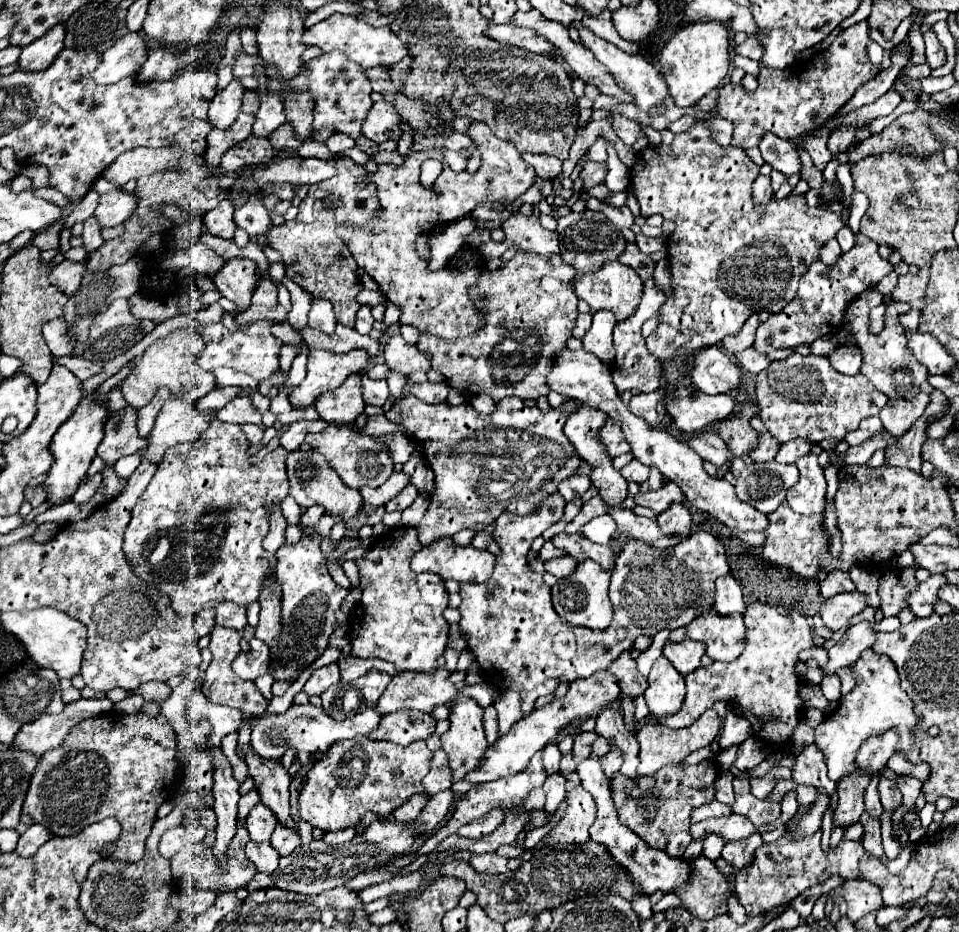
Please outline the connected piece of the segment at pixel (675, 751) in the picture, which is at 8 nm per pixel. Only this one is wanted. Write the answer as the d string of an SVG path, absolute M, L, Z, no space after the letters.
M714 709L704 711L704 715L700 715L690 727L684 727L684 729L670 729L670 727L660 725L660 723L644 725L636 733L636 739L638 739L638 745L640 745L640 753L638 753L640 775L654 775L654 771L658 771L660 767L664 767L672 761L686 759L692 751L696 751L700 747L708 747L716 739L718 733L720 733L720 717Z

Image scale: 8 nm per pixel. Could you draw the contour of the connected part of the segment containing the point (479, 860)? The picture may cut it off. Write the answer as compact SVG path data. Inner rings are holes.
M482 853L482 855L472 855L468 859L468 863L480 871L480 873L506 873L506 871L514 871L516 867L520 867L522 859L506 859L506 857L500 857L496 853Z

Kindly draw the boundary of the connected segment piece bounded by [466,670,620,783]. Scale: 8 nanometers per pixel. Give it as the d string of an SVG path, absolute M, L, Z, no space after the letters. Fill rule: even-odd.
M606 670L572 681L564 697L552 699L548 705L534 709L528 717L514 723L508 735L498 737L498 741L492 747L488 747L482 759L482 765L476 771L472 771L472 775L466 775L466 779L472 783L484 783L484 781L494 781L494 779L502 779L518 771L524 771L524 767L530 763L534 753L544 749L548 743L552 743L556 735L560 733L560 729L564 729L566 725L574 721L584 721L596 716L599 710L611 704L612 699L616 699L619 691L616 677Z

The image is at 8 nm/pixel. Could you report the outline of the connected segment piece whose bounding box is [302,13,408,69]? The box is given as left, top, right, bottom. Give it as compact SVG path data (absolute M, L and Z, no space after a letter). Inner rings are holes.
M334 13L328 19L308 27L304 31L302 43L304 45L316 45L324 53L342 51L350 61L360 63L360 67L364 67L364 69L376 67L376 65L388 67L388 65L394 65L402 57L408 55L408 47L398 39L398 35L390 27L372 27L366 21L358 19L356 15L342 15L342 13Z

